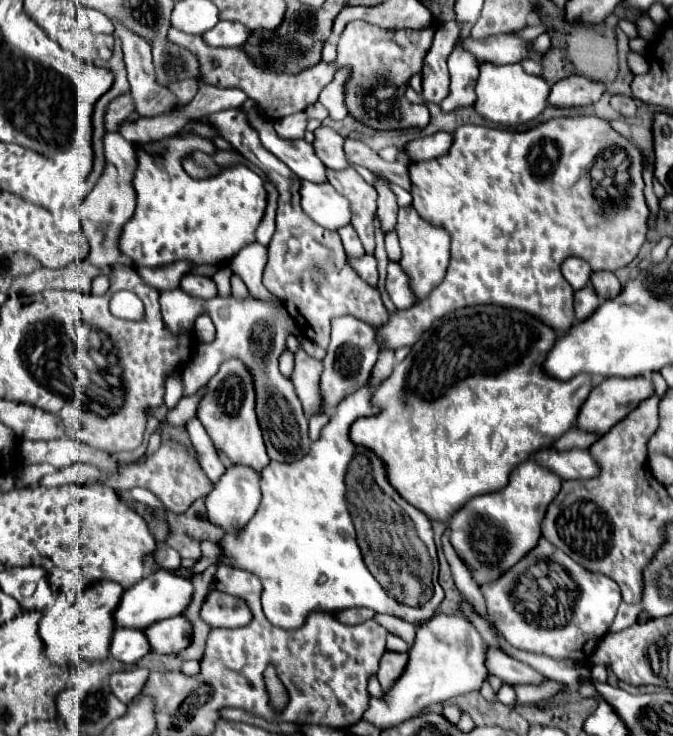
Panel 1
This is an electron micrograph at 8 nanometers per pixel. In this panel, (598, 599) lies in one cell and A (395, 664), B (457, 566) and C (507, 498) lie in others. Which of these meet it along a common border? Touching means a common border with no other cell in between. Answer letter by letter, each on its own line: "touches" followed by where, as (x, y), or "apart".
A: apart
B: touches (484, 600)
C: touches (513, 565)

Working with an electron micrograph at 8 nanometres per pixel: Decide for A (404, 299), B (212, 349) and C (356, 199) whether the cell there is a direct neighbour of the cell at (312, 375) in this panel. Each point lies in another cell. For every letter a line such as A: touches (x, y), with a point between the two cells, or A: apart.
A: apart
B: touches (298, 399)
C: apart

